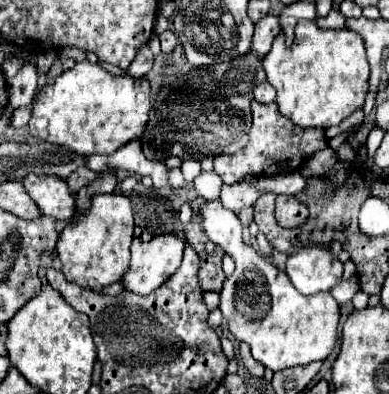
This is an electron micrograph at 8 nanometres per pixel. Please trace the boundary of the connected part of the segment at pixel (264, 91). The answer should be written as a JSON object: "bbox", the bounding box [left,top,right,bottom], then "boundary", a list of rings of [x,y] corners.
{"bbox":[255,81,275,103],"boundary":[[[263,81],[261,85],[255,87],[255,101],[259,103],[273,103],[275,101],[275,91],[273,91],[273,85]]]}

